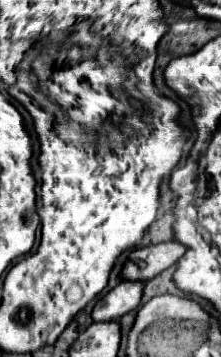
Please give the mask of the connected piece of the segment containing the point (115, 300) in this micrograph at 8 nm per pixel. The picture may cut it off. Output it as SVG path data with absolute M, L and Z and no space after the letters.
M118 283L108 295L104 295L96 307L92 309L94 321L118 321L124 313L136 309L140 305L144 283Z

